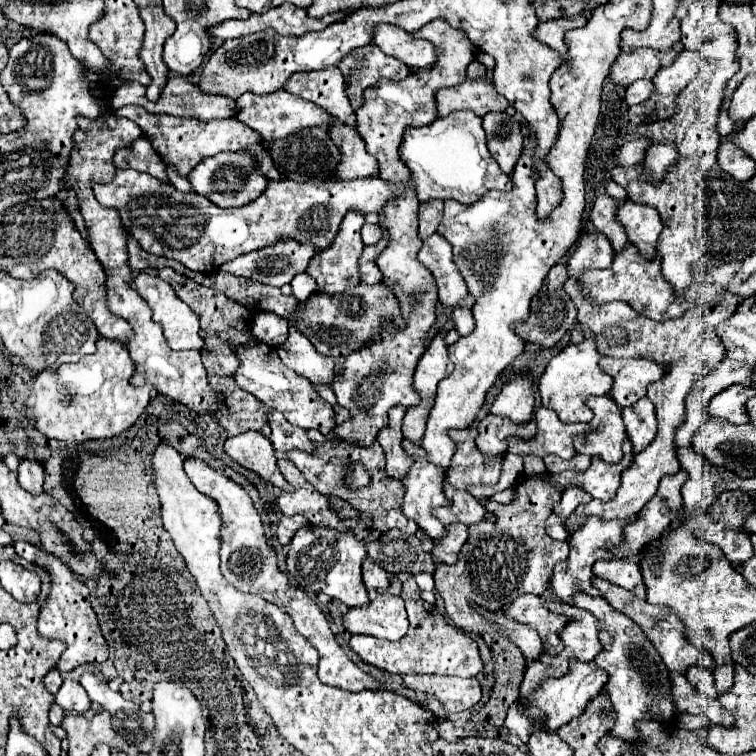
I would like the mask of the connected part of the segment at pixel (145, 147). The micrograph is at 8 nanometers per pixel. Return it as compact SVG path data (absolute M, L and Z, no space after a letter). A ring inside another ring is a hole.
M138 138L128 148L118 150L114 154L114 164L116 164L116 168L146 168L148 174L152 174L160 180L168 180L162 158L156 154L150 140L146 140L146 138Z

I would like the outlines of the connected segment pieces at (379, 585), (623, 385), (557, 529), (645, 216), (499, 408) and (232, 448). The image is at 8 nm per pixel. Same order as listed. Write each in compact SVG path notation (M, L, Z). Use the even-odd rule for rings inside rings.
M366 558L364 564L362 564L362 578L364 578L366 588L388 590L388 586L390 586L388 574L376 562L370 562L370 558Z
M602 358L602 370L614 378L610 396L620 408L632 406L642 396L652 382L658 382L666 374L662 362L652 362L652 358Z
M554 514L546 520L546 530L548 530L548 534L550 534L552 538L556 538L556 540L566 540L566 538L568 538L568 532L566 532L562 520L560 520L558 516L554 516Z
M626 200L622 208L616 212L618 222L624 224L628 240L640 250L640 254L648 260L656 258L656 242L662 232L662 220L658 210Z
M520 376L506 384L496 396L490 414L508 418L516 424L528 424L534 410L534 392L530 376Z
M250 430L240 436L230 436L224 442L224 450L240 466L254 470L258 476L272 482L276 488L290 490L290 484L286 484L284 476L276 466L276 450L264 434Z

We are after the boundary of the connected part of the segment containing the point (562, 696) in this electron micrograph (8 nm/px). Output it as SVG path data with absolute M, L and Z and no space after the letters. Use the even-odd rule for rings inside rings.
M570 660L570 672L566 676L556 678L552 682L544 682L530 696L530 702L534 706L538 706L544 712L544 716L546 716L544 726L538 726L538 728L556 730L562 724L568 724L572 718L576 718L578 714L582 714L582 710L586 710L586 706L590 704L590 700L594 700L594 696L598 696L598 692L604 688L606 682L608 682L608 674L606 674L604 668L598 668L594 662Z

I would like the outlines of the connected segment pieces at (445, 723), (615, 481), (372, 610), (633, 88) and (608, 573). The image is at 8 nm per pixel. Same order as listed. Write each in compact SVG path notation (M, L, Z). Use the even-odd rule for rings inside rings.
M442 720L440 726L438 726L438 730L440 730L438 736L442 736L442 738L448 740L448 742L460 742L460 740L462 740L460 736L454 734L454 724L452 724L450 720Z
M628 438L624 440L622 450L624 450L624 458L620 464L606 464L600 458L592 458L590 468L584 474L580 474L580 472L554 474L554 486L560 492L564 492L568 486L578 486L578 488L586 490L592 498L598 498L602 502L612 500L616 496L618 486L620 486L622 470L634 462L632 444L628 442Z
M382 594L382 598L368 606L348 608L342 614L342 620L350 634L372 634L384 640L400 640L408 632L404 600L392 594Z
M638 80L638 82L634 82L634 84L628 86L628 90L626 90L626 102L630 106L632 104L642 104L644 100L650 98L652 90L654 90L652 80Z
M598 560L594 564L592 572L594 572L594 576L598 576L602 580L608 580L608 582L612 582L616 586L622 586L622 588L634 592L638 598L646 598L646 586L644 586L640 568L634 562Z

